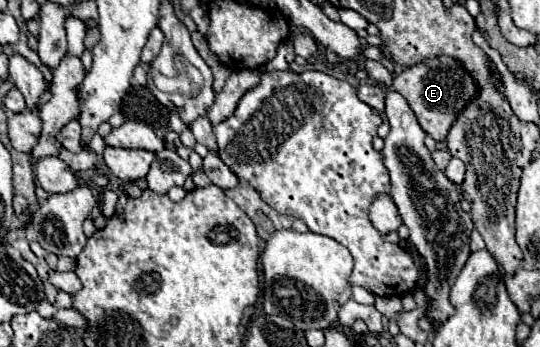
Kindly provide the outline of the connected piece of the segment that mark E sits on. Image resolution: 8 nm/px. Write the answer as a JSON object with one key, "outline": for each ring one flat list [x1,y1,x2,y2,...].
{"outline":[[443,55,427,59,413,67,405,67,399,75,395,75,391,89,401,93,407,99,407,103,413,109,413,113,417,115,417,121,423,127,423,131,441,143,447,141,447,133,449,133,451,125,455,123,457,115,473,101,473,97,479,91,477,81,463,67,463,63,453,57,443,57]]}

